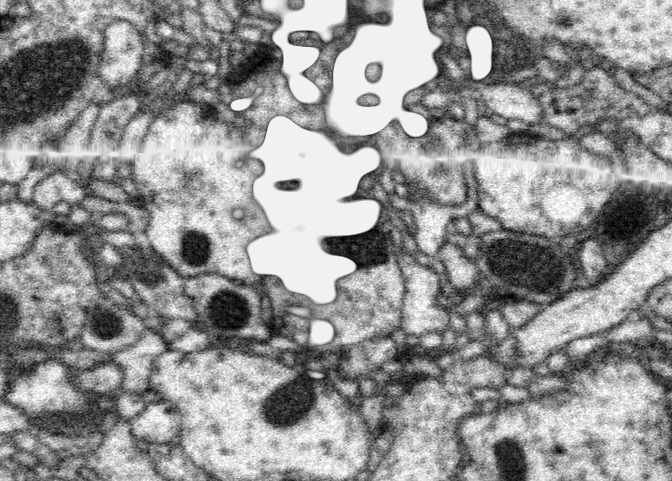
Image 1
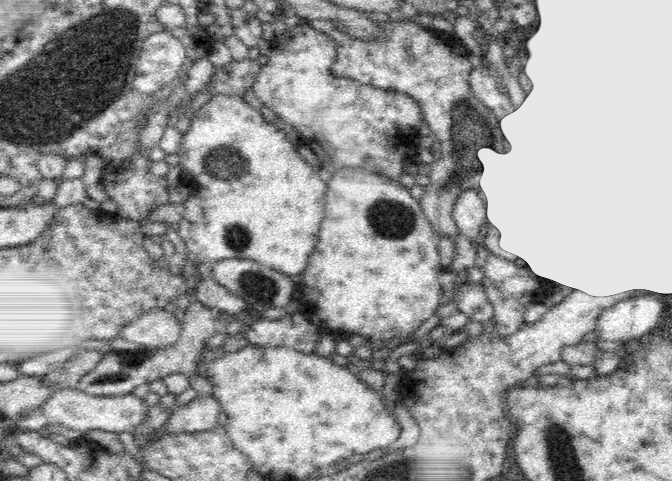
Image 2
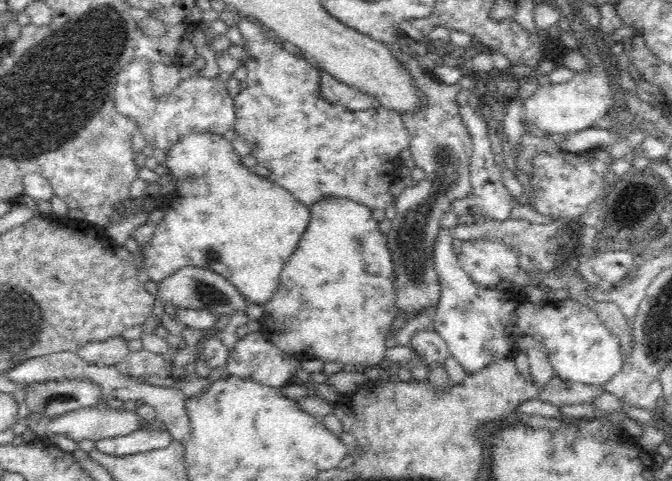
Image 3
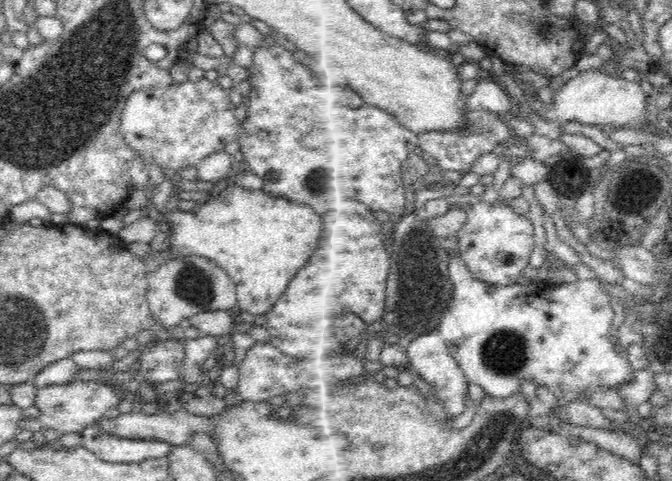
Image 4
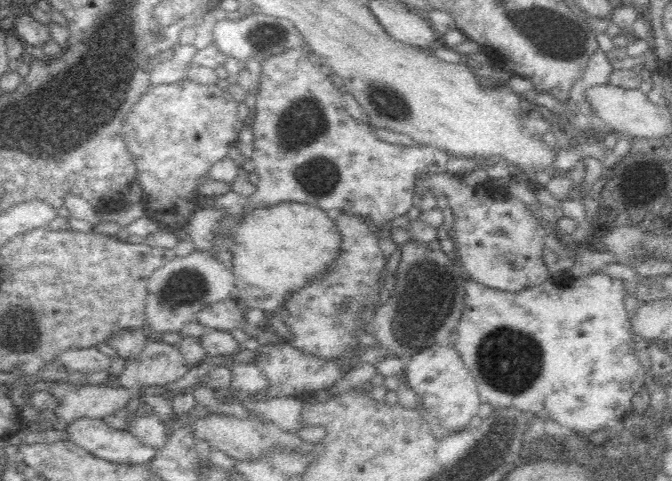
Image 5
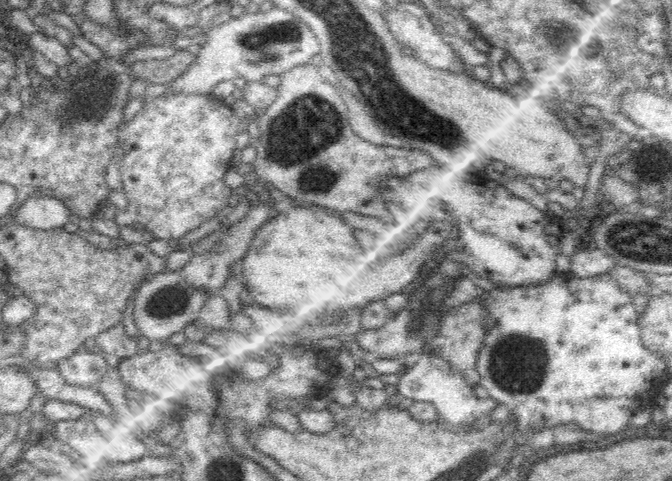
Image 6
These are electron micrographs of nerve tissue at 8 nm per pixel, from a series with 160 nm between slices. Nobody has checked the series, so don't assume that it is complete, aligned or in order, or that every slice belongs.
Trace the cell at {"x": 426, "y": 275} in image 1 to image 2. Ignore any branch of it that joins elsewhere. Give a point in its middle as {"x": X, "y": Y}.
{"x": 472, "y": 301}

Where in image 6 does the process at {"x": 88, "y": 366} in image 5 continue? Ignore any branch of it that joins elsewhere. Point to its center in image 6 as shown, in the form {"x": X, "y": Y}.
{"x": 87, "y": 370}

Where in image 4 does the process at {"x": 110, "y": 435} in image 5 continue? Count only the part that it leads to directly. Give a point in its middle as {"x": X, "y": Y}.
{"x": 104, "y": 446}

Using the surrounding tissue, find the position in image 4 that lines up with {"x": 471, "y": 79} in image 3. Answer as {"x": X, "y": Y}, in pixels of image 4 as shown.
{"x": 471, "y": 75}

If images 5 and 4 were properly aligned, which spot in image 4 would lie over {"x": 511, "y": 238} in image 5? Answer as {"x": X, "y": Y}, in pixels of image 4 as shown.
{"x": 511, "y": 234}

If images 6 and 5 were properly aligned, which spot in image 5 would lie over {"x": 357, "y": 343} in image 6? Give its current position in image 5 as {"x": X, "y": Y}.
{"x": 354, "y": 346}

